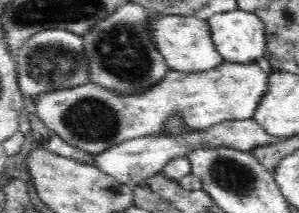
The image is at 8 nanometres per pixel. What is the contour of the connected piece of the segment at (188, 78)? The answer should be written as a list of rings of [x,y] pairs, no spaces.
[[[255,61],[223,62],[214,70],[202,72],[170,69],[146,94],[111,94],[87,82],[77,87],[39,91],[39,95],[35,95],[34,112],[65,143],[98,154],[130,139],[155,136],[163,129],[165,119],[177,111],[186,127],[203,130],[226,121],[251,119],[269,89],[270,73],[271,70],[263,71]]]

